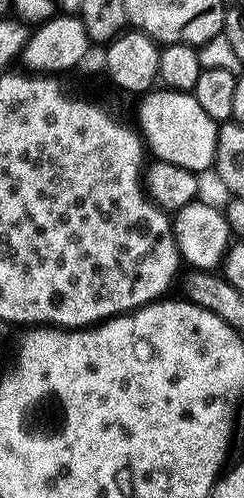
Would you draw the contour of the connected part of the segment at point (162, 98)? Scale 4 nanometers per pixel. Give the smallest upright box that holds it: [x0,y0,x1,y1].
[137,88,219,176]

